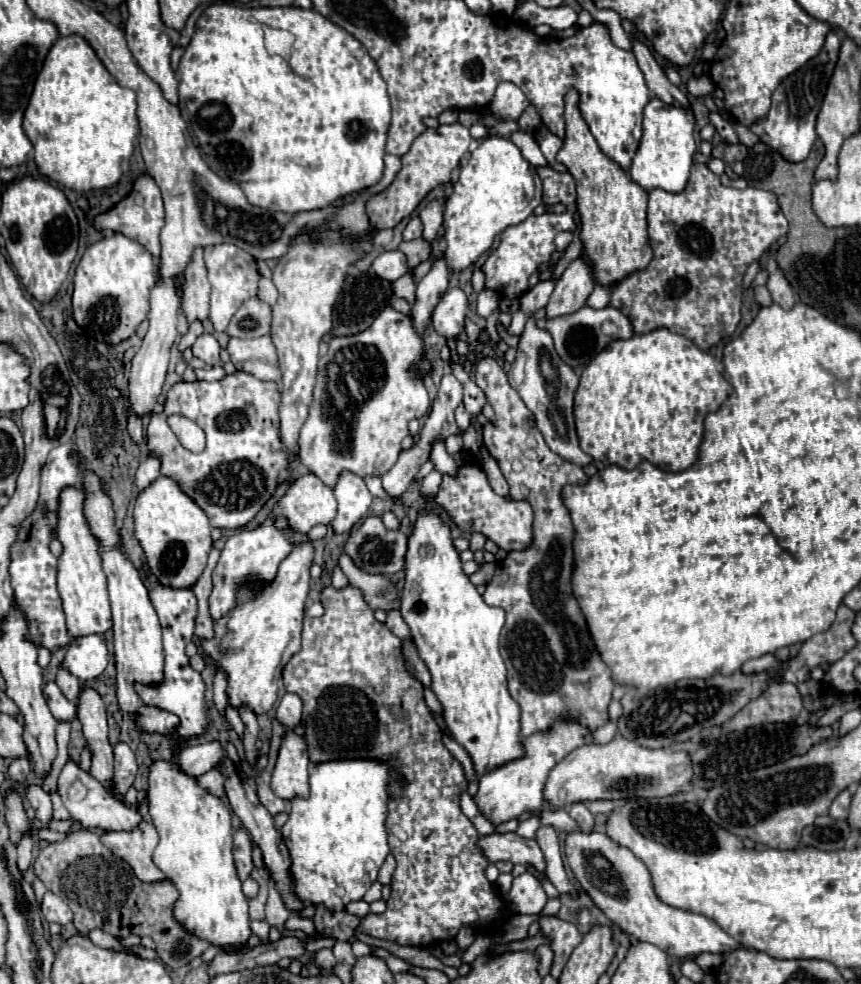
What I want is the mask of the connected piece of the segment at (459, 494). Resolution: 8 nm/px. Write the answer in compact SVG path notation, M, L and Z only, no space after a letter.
M466 460L456 476L444 474L440 490L436 494L436 504L446 510L450 520L462 530L462 532L480 532L486 538L494 540L502 550L522 550L532 542L532 520L534 512L528 502L516 502L516 500L506 500L498 496L486 478L486 472L482 470L480 464L474 460Z

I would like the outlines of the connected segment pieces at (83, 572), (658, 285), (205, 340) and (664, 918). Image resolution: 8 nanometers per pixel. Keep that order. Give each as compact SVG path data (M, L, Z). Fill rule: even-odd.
M66 488L60 494L58 508L58 540L64 546L62 556L58 558L58 592L64 604L68 632L74 638L90 634L106 634L112 628L110 600L106 590L106 576L102 572L102 560L98 558L98 540L90 534L88 522L82 512L84 492L82 488Z
M694 164L692 178L680 194L670 194L666 190L650 192L646 220L654 258L644 272L630 274L612 286L610 306L632 320L636 334L646 334L654 328L668 328L670 332L694 342L698 348L708 350L722 338L734 334L740 322L742 276L746 268L760 260L760 256L788 232L788 222L776 202L776 196L752 186L744 190L724 186L720 176L712 174L706 164Z
M202 334L196 338L192 352L196 358L208 362L208 364L218 364L220 362L220 344L212 334Z
M570 832L566 838L566 856L576 880L594 904L608 916L608 920L620 926L634 940L650 942L672 958L698 956L704 952L724 954L742 948L714 920L664 904L652 888L652 878L644 862L628 848L614 844L604 832Z

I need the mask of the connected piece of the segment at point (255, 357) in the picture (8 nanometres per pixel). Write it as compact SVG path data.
M268 336L252 338L252 340L230 338L226 350L236 370L244 370L262 380L278 382L280 378L278 354Z

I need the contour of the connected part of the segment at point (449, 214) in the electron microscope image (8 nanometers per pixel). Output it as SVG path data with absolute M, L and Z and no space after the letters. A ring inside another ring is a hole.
M494 136L484 138L470 154L470 160L460 168L454 192L444 204L444 260L448 268L460 272L478 262L506 226L524 222L540 202L542 182L534 166L510 140Z

